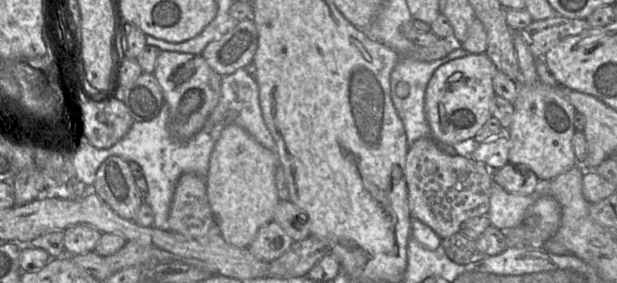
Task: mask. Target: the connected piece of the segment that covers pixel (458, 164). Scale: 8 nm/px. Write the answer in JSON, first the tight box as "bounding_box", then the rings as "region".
{"bounding_box":[404,137,494,239],"region":[[[432,137],[419,138],[409,146],[404,174],[411,218],[432,228],[441,239],[458,233],[465,220],[488,213],[494,183],[491,169],[470,156],[443,152]]]}

